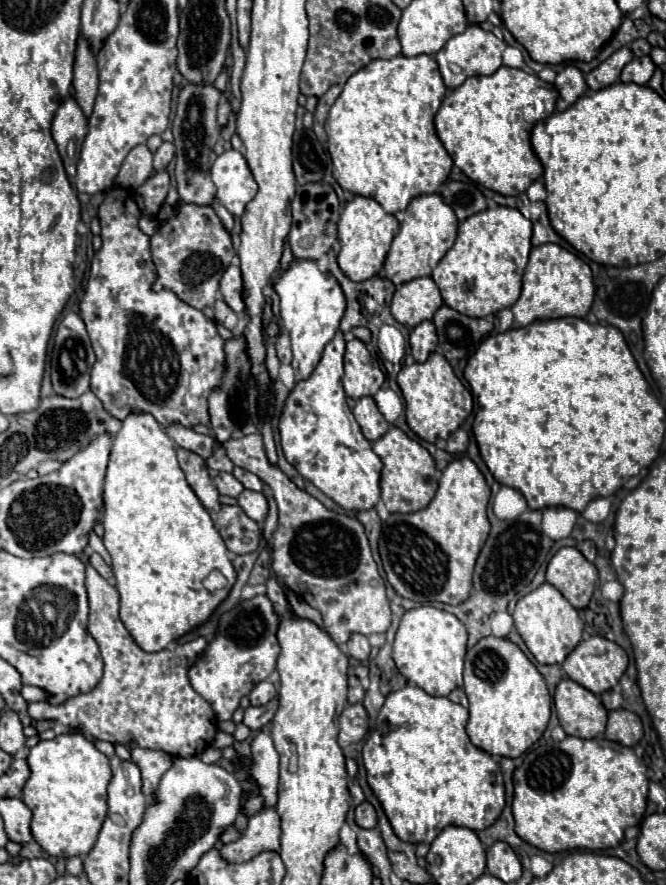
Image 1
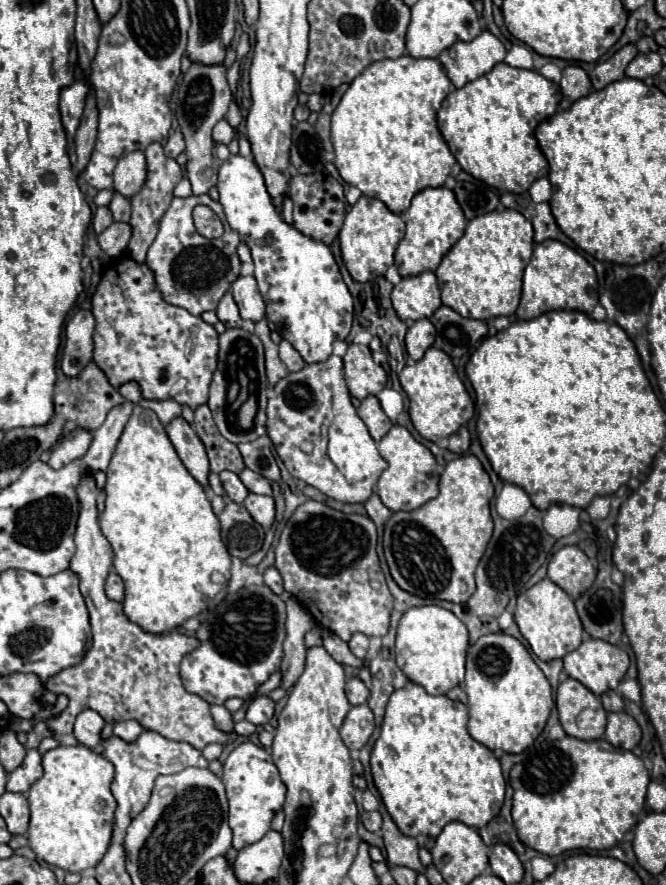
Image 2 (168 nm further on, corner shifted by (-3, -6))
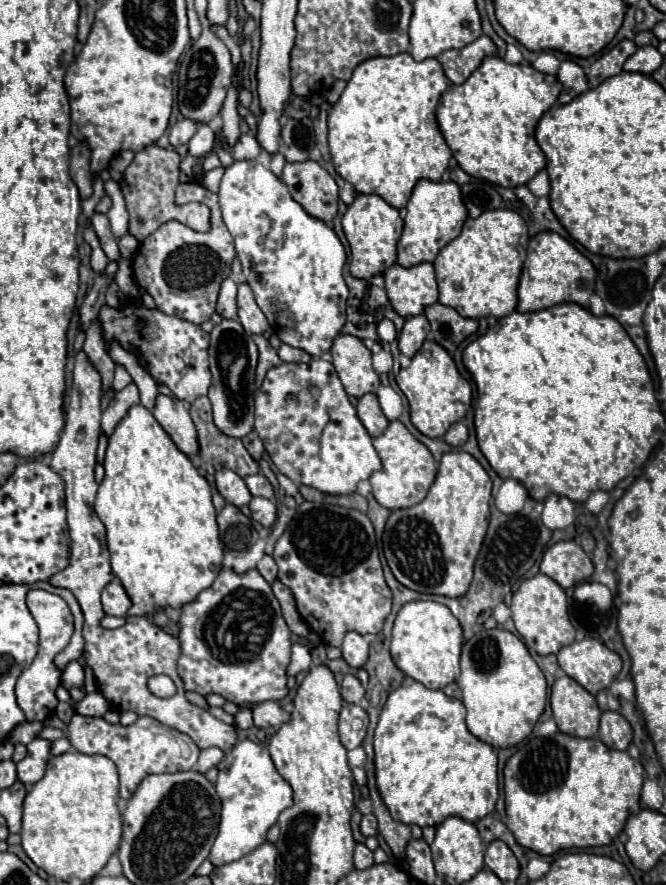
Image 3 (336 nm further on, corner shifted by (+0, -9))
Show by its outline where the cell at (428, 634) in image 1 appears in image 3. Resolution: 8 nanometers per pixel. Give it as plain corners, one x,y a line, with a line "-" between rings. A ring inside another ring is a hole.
419,600
419,602
407,602
399,610
393,626
391,658
405,676
421,682
431,690
443,690
459,676
461,646
463,646
461,624
447,606
431,600
427,602

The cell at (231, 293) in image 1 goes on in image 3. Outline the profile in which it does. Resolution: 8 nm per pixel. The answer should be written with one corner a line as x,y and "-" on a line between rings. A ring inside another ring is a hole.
247,282
237,286
237,306
239,306
239,322
243,324
245,332
249,334
263,334
269,324
265,314
259,310
255,298
253,298
253,290
249,288

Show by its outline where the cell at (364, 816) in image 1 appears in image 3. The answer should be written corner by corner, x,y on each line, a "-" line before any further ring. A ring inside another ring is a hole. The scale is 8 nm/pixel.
373,814
363,816
363,820
361,820
361,834
363,836
377,836
377,818

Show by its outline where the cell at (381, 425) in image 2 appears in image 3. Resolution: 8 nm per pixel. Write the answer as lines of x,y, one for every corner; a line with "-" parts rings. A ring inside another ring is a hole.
365,394
363,398
359,398
357,416
363,422
363,426
367,428
369,436
373,436
373,438
381,436
385,432
385,428
389,426
389,420
381,412
381,406
379,406
379,400
375,394

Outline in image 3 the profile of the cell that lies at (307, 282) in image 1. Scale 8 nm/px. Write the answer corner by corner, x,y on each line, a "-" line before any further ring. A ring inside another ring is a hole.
257,160
233,162
225,168
219,186
219,206
223,212
223,222
229,228
237,256
243,264
243,276
255,292
259,308
265,312
269,326
281,338
281,342
309,352
313,358
329,352
335,336
341,334
347,314
347,286
343,280
345,250
335,230
327,224
311,218
289,194
287,186

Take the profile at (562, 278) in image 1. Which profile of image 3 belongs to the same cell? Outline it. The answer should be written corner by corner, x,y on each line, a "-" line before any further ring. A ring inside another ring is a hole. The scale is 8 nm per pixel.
541,232
531,238
527,260
519,278
519,312
537,312
563,302
575,302
583,308
589,308
589,298
593,292
595,268
571,242
555,232

